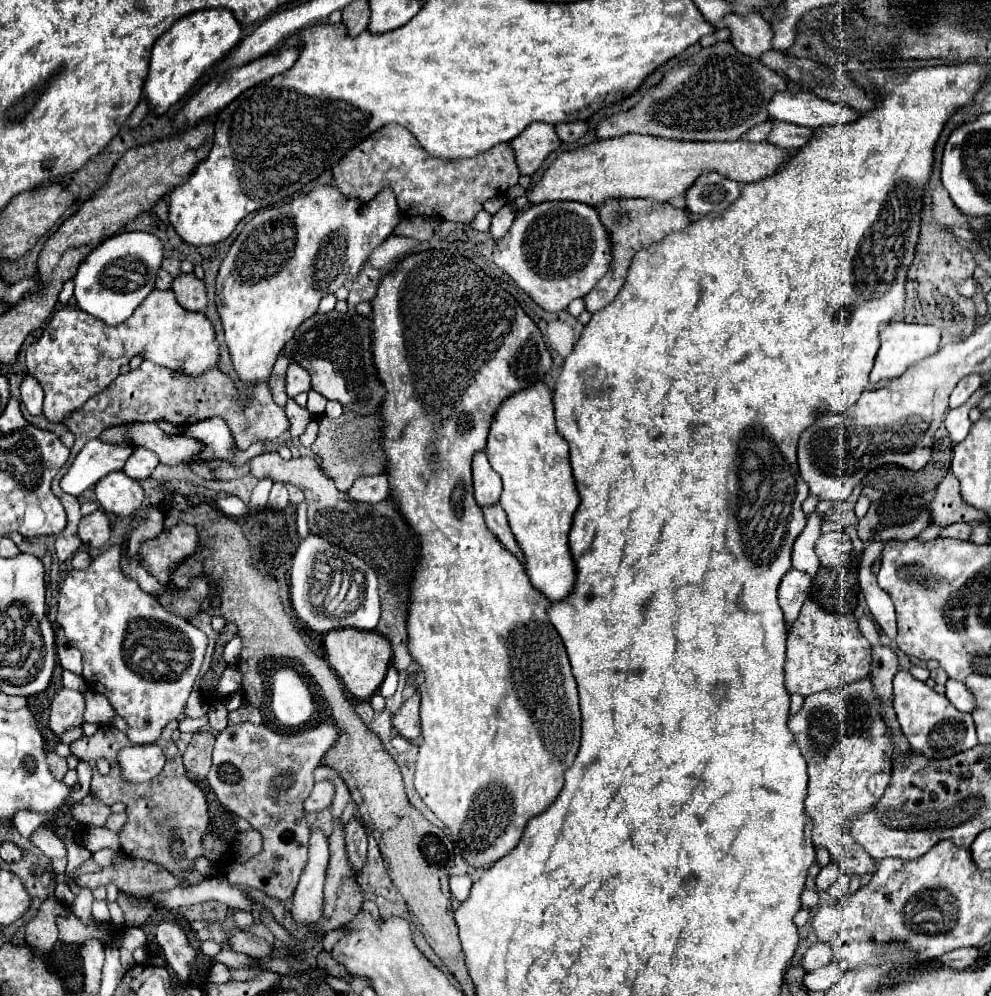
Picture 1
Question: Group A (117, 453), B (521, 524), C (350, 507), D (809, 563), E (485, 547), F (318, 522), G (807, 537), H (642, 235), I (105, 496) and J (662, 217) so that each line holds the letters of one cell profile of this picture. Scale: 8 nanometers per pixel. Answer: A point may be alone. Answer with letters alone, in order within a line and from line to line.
A
B
C F
D G
E
H J
I

